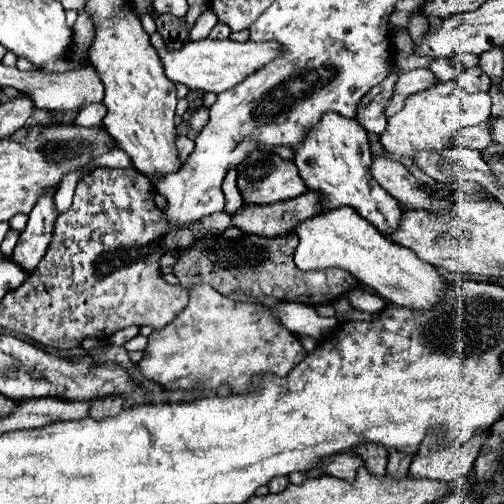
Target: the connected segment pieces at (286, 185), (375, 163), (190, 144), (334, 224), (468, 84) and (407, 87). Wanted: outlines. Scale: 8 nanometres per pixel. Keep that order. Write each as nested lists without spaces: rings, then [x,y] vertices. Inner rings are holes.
[[[256,150],[250,154],[244,162],[238,164],[238,190],[248,204],[274,204],[280,200],[288,200],[294,196],[300,196],[308,190],[308,186],[302,182],[298,168],[292,160],[284,160],[278,154],[268,154],[262,150]]]
[[[374,156],[372,158],[370,174],[404,208],[432,210],[432,212],[442,212],[442,210],[450,208],[450,202],[446,198],[434,200],[430,194],[426,194],[420,188],[420,182],[400,162],[394,162],[386,156]]]
[[[176,136],[176,146],[178,146],[178,158],[180,162],[188,162],[190,154],[194,152],[194,140],[190,140],[188,136]]]
[[[350,206],[334,208],[302,220],[292,232],[300,238],[294,254],[300,270],[346,270],[356,276],[358,282],[374,288],[384,300],[406,308],[430,308],[444,296],[446,282],[434,266],[422,262],[412,250],[390,242]]]
[[[476,66],[476,68],[466,68],[460,78],[458,84],[466,90],[466,92],[482,92],[482,90],[490,90],[490,78]]]
[[[418,68],[418,70],[410,70],[410,72],[402,72],[398,76],[398,82],[396,82],[396,88],[394,88],[394,94],[404,94],[404,96],[410,96],[410,94],[416,94],[420,90],[426,90],[430,86],[434,86],[436,78],[430,70],[426,68]]]

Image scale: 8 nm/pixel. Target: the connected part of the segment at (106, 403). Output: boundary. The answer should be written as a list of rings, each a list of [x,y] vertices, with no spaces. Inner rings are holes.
[[[102,396],[102,398],[94,398],[90,402],[90,416],[100,420],[104,416],[120,414],[122,408],[124,408],[124,398],[122,396]]]

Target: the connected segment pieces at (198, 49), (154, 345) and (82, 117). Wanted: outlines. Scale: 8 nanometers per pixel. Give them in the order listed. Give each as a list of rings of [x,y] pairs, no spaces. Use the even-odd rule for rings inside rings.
[[[152,34],[150,42],[160,54],[160,60],[164,64],[164,74],[172,82],[182,82],[188,88],[198,88],[202,92],[214,92],[214,94],[220,94],[240,84],[250,74],[266,66],[266,62],[272,62],[274,58],[278,58],[278,54],[282,54],[282,44],[278,42],[252,42],[252,40],[234,42],[230,38],[226,40],[206,38],[200,42],[188,42],[182,50],[174,50],[174,52],[166,50],[160,34]]]
[[[194,286],[194,290],[190,290],[190,300],[186,308],[170,324],[150,334],[144,358],[138,366],[146,380],[170,390],[190,390],[202,384],[206,384],[206,390],[216,390],[220,384],[228,384],[232,392],[244,394],[254,374],[286,376],[304,356],[306,350],[302,348],[298,336],[276,324],[270,308],[252,302],[234,302],[228,296],[218,294],[210,286]]]
[[[96,102],[96,104],[86,104],[86,106],[80,106],[76,118],[74,118],[74,126],[82,126],[82,128],[102,128],[104,120],[104,104],[102,102]]]

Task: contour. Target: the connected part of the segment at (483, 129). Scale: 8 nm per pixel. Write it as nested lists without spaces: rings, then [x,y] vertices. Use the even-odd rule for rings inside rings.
[[[486,122],[472,126],[472,128],[458,130],[458,134],[454,134],[454,138],[452,138],[452,146],[472,148],[472,150],[484,150],[490,142],[492,142],[492,138],[490,138]]]

